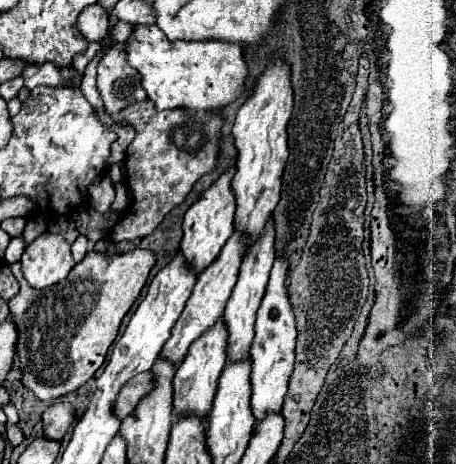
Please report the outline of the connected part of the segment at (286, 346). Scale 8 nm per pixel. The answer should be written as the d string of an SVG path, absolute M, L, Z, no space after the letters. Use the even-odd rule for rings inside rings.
M285 256L275 258L275 264L271 268L269 284L265 290L265 296L261 300L261 306L257 310L255 320L255 338L251 342L251 408L257 420L265 418L269 412L277 412L283 406L283 398L287 394L287 380L293 372L293 360L295 360L295 342L297 342L297 328L295 328L295 316L289 302L289 290L287 290L287 272L289 272L289 260Z

